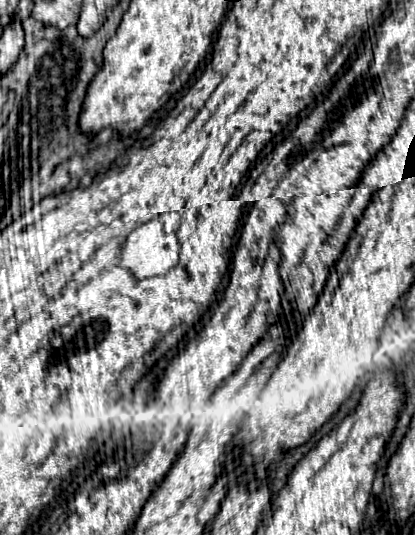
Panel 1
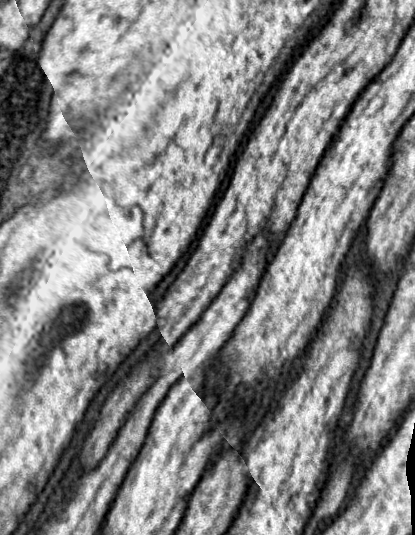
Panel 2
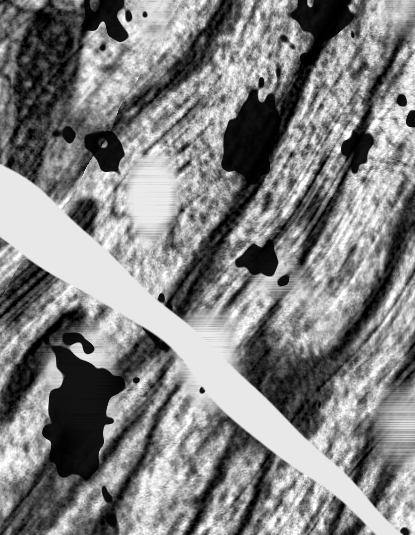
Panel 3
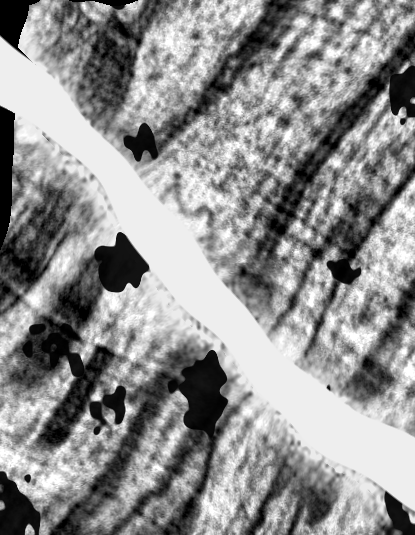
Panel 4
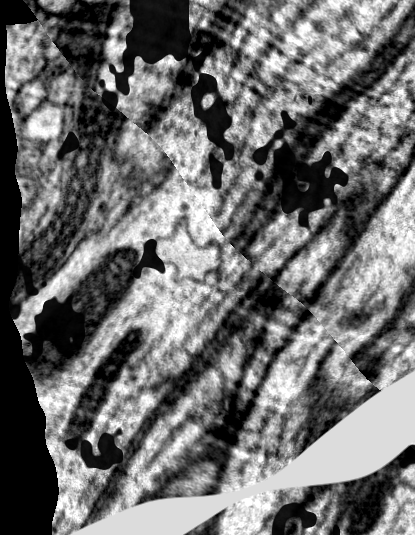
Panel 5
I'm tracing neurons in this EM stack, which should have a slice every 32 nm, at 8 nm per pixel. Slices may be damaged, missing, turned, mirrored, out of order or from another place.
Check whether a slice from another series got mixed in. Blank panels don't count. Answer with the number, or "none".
none

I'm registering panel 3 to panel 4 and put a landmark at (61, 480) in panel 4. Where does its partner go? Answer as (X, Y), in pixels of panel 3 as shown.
(7, 471)

